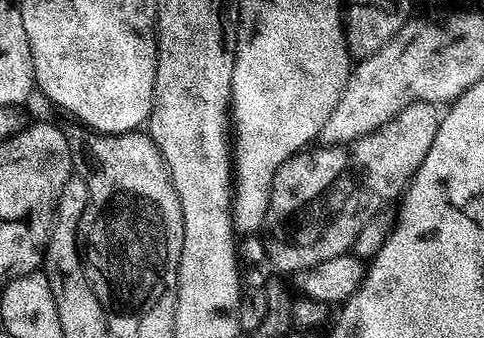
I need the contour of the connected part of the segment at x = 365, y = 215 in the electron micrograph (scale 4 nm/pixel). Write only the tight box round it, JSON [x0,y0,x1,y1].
[263,102,442,272]

